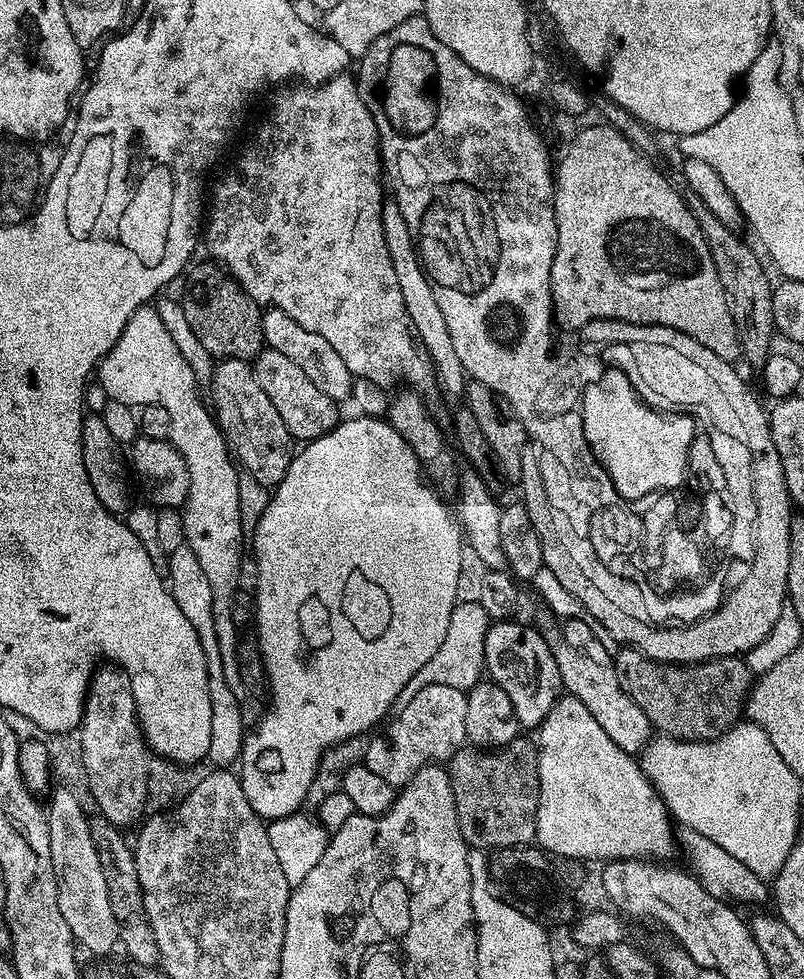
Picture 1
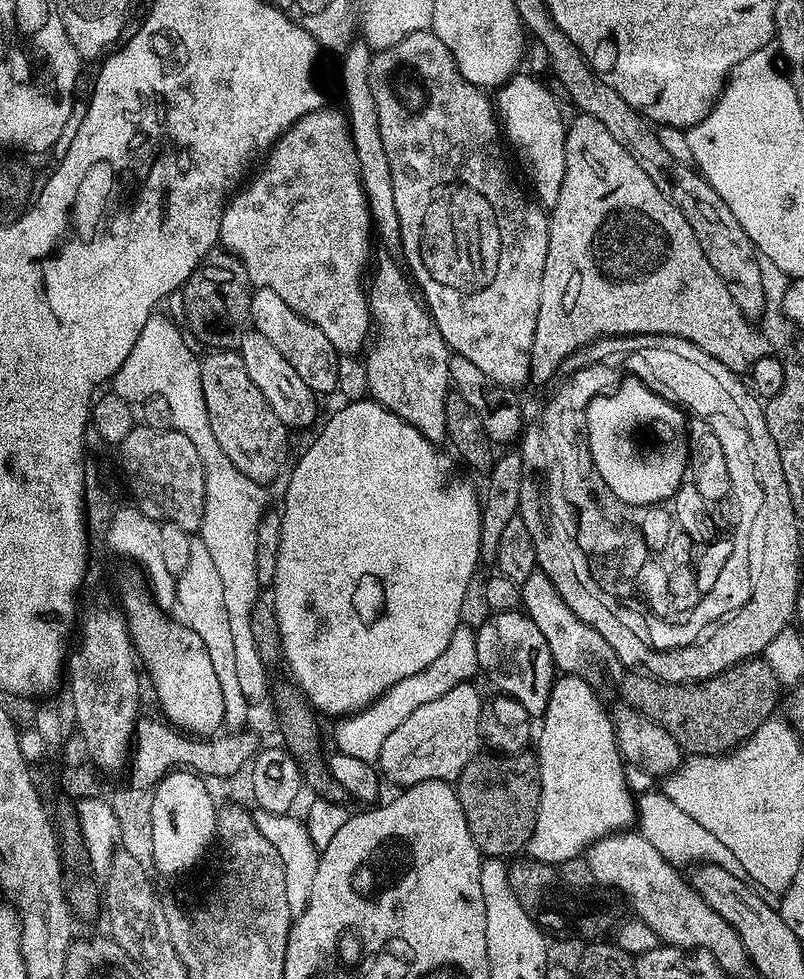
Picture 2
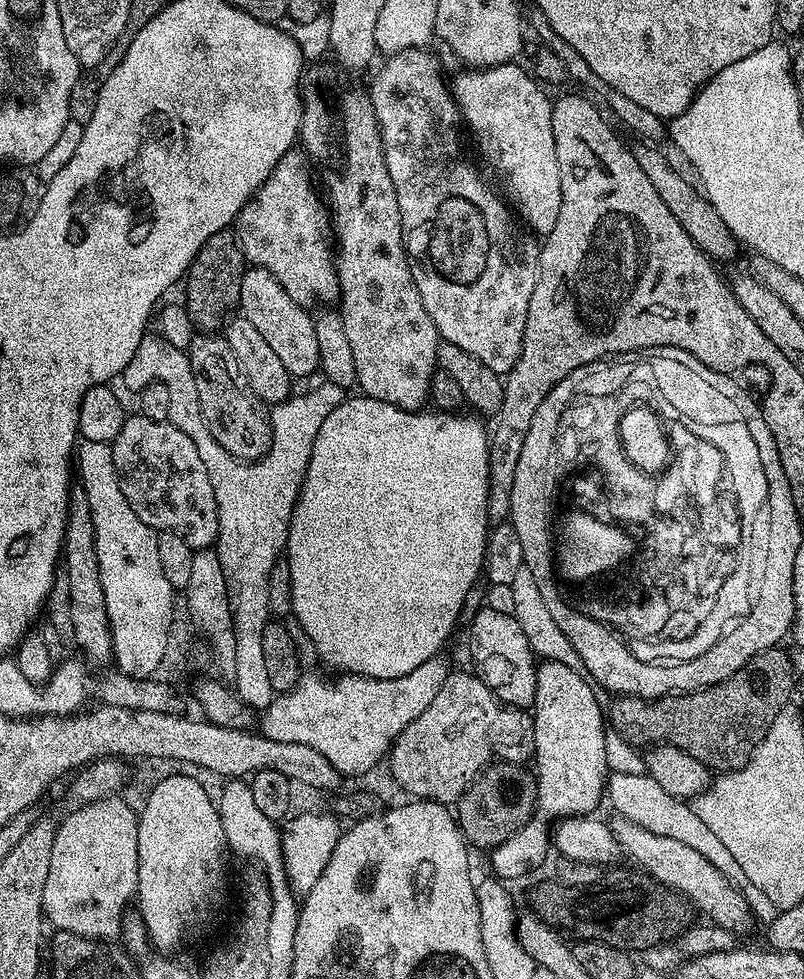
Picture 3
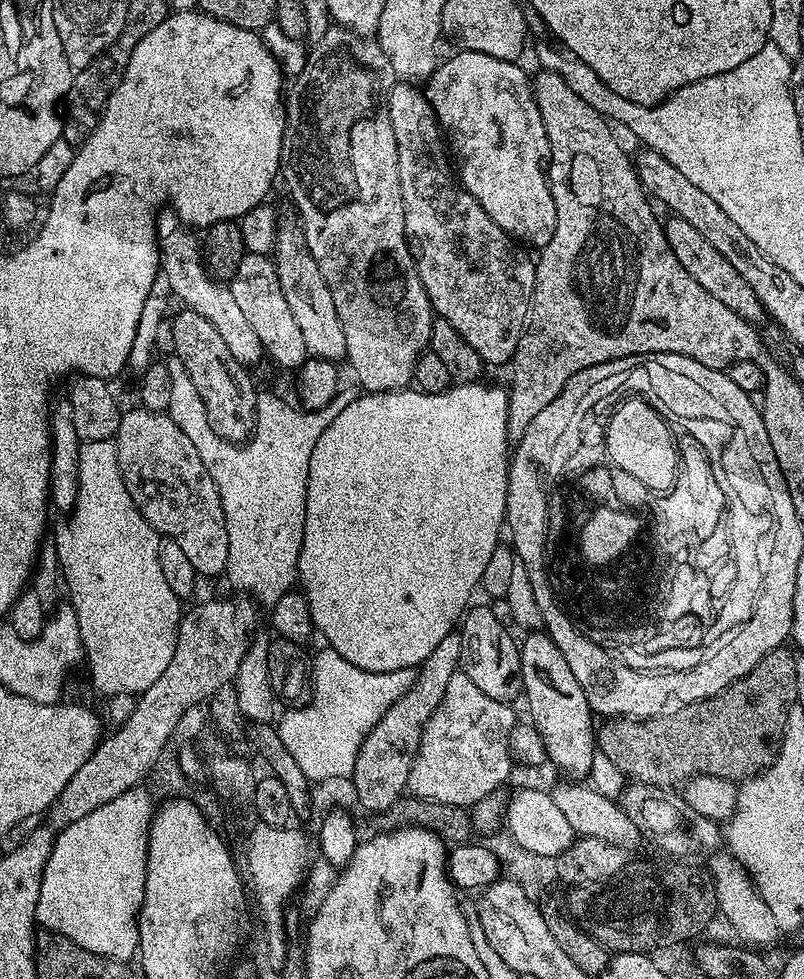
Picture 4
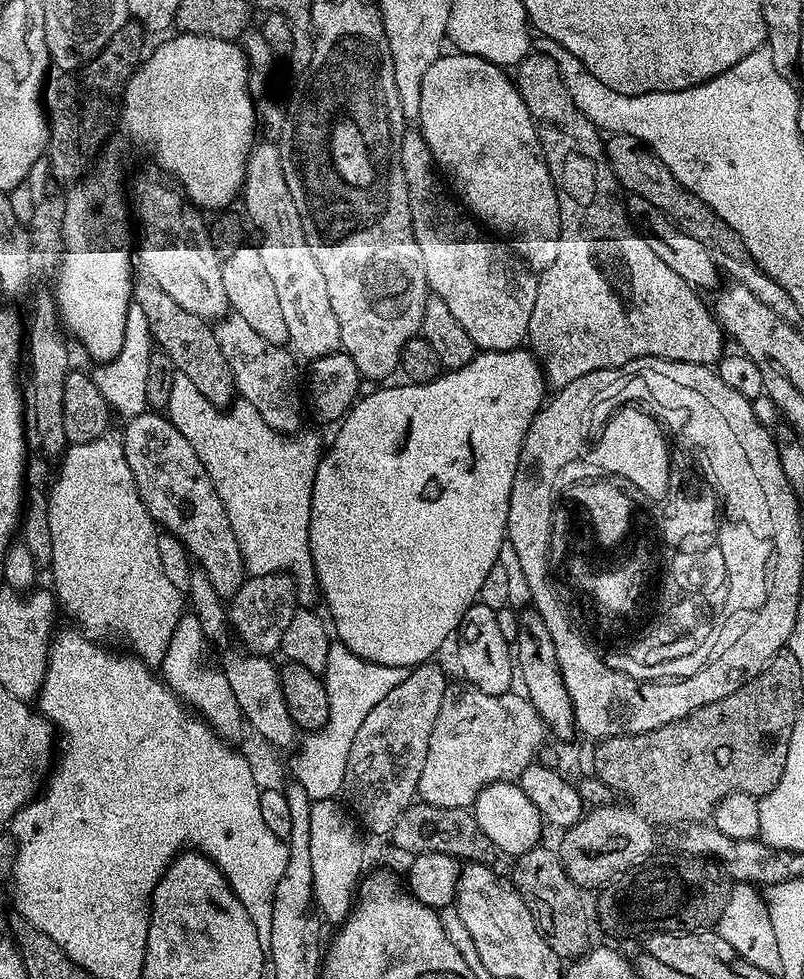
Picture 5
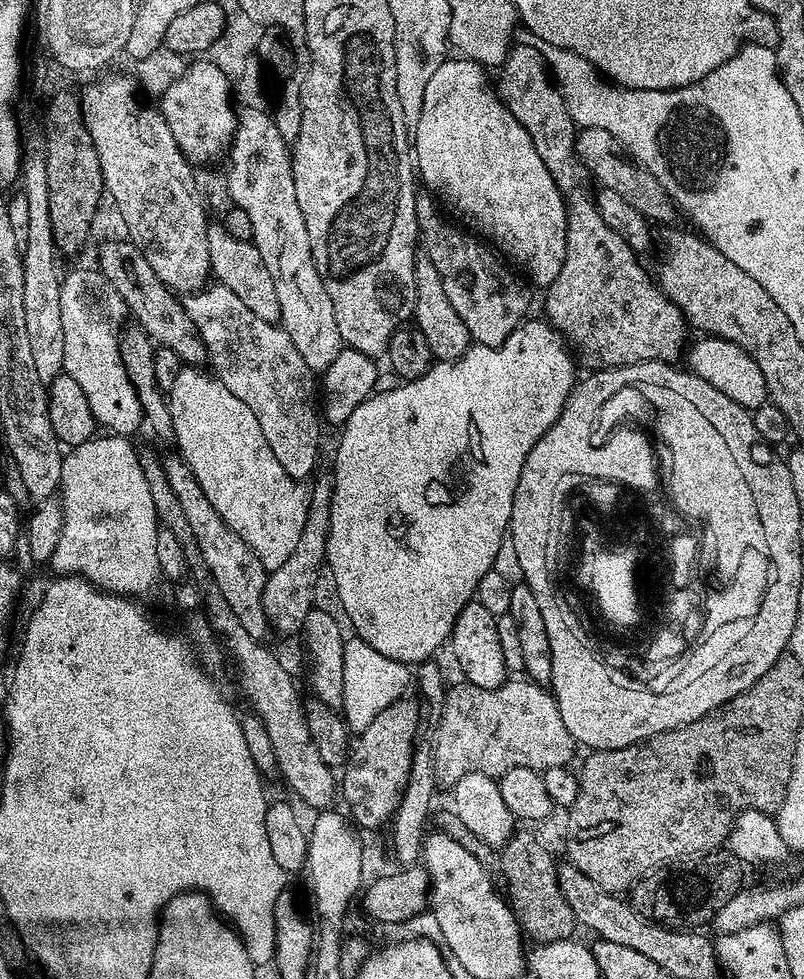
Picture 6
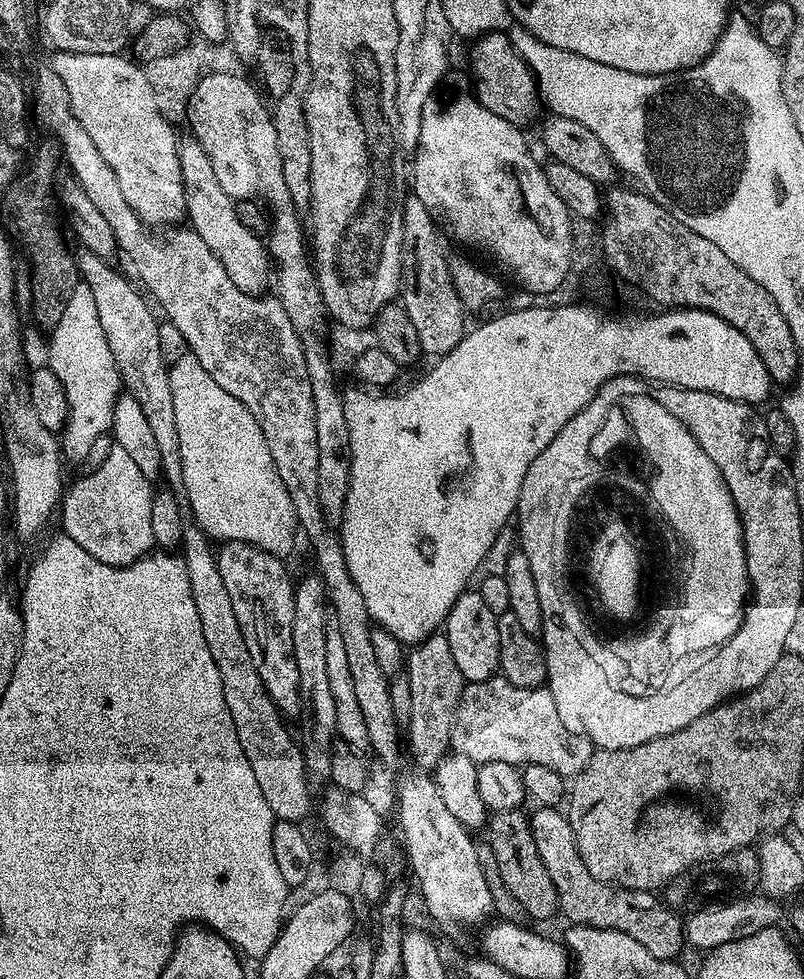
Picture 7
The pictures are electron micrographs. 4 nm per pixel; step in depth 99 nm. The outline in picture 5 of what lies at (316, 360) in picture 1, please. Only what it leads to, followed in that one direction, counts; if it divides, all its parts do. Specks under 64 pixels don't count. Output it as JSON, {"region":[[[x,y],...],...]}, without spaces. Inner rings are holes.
{"region":[[[241,246],[227,253],[222,260],[222,283],[226,285],[226,298],[229,309],[241,316],[266,342],[288,344],[286,321],[282,315],[282,306],[278,302],[278,293],[274,281],[266,270],[259,247]]]}

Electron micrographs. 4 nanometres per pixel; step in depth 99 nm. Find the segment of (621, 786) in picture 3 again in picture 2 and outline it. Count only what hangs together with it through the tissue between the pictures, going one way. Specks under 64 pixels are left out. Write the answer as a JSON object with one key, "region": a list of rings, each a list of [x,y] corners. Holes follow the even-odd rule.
{"region":[[[663,790],[644,792],[641,796],[639,793],[635,823],[638,825],[640,836],[646,838],[646,842],[650,842],[650,846],[654,846],[654,850],[658,850],[658,854],[662,854],[662,858],[672,864],[684,866],[687,860],[707,862],[722,866],[735,876],[741,875],[738,858],[730,854],[730,849],[722,846],[722,842],[718,842],[718,838],[714,838],[714,834],[705,830],[695,818],[690,818],[690,814],[685,814],[678,805],[670,802]]]}

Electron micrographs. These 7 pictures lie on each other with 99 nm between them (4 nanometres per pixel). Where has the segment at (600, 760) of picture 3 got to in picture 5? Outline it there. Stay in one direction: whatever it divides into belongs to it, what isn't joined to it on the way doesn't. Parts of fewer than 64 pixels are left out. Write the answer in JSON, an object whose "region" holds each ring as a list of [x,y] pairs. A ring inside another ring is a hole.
{"region":[[[534,607],[519,609],[514,633],[514,668],[518,680],[524,683],[523,691],[528,700],[543,718],[547,731],[556,736],[568,736],[577,731],[576,719],[572,713],[570,694],[562,682],[562,670],[558,666],[558,654],[554,654],[554,638],[546,630],[538,610]],[[516,639],[516,640],[515,640]]]}

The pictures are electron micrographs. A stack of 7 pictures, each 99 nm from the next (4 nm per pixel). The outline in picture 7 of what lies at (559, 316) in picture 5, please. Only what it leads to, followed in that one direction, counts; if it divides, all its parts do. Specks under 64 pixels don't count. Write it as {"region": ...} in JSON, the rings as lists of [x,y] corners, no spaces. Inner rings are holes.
{"region":[[[507,31],[486,32],[475,41],[472,48],[472,76],[477,80],[474,95],[476,101],[490,114],[498,114],[498,118],[506,118],[506,122],[517,126],[525,126],[542,112],[540,91],[536,89],[536,77],[528,69],[528,64],[514,50]]]}

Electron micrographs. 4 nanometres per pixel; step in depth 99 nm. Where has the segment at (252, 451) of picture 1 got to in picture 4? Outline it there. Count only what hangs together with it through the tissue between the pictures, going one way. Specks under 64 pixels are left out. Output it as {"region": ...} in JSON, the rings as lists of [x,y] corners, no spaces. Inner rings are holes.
{"region":[[[180,310],[177,316],[171,317],[174,332],[175,359],[186,366],[186,374],[190,374],[190,382],[194,382],[194,390],[198,390],[198,398],[202,398],[202,406],[206,410],[206,418],[214,430],[231,444],[243,444],[256,431],[256,397],[258,388],[252,385],[248,377],[249,369],[230,354],[226,342],[214,330],[214,325],[202,314],[191,310]]]}

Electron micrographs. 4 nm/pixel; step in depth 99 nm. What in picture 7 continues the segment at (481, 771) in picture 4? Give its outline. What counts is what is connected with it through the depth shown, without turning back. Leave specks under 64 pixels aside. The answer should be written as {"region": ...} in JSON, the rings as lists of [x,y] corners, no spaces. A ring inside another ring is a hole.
{"region":[[[499,674],[491,676],[489,680],[463,685],[456,713],[453,715],[450,748],[455,755],[470,758],[477,766],[486,762],[510,762],[517,766],[533,764],[549,767],[561,778],[575,778],[590,762],[594,751],[594,746],[586,737],[574,734],[566,730],[566,726],[562,726],[562,718],[558,718],[558,706],[554,706],[554,698],[547,686],[514,686]]]}

